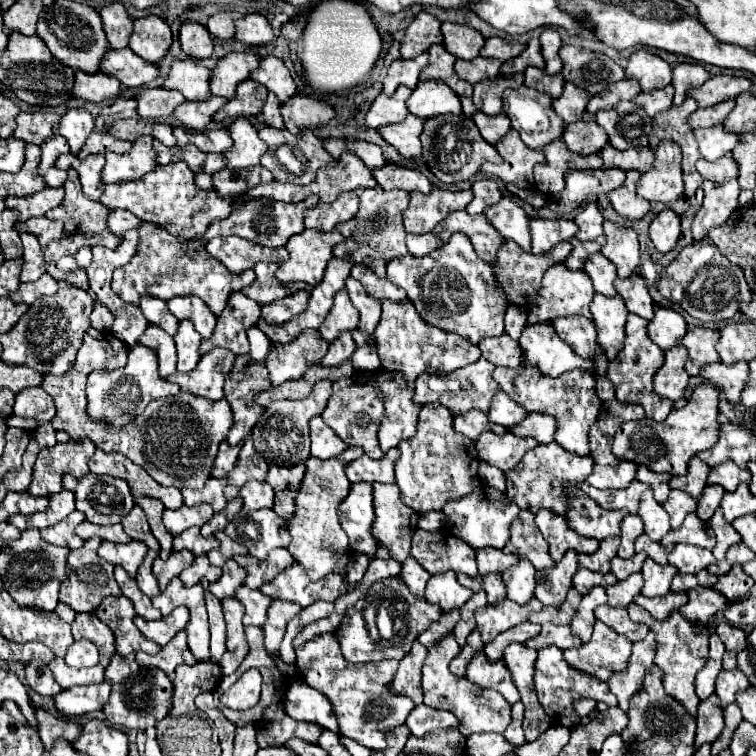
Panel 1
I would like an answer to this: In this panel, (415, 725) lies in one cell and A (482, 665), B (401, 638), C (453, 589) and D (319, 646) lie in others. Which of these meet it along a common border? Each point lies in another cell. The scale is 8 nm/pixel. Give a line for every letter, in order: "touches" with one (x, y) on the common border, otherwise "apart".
A: apart
B: apart
C: apart
D: touches (409, 713)

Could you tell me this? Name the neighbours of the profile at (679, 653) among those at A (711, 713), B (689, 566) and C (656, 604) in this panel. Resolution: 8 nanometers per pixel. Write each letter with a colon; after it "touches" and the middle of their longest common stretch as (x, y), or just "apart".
A: touches (697, 708)
B: apart
C: touches (651, 613)

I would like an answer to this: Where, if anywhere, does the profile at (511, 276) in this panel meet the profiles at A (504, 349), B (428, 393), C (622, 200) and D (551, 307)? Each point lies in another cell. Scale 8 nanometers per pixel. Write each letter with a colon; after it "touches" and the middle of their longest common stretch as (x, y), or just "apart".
A: apart
B: apart
C: apart
D: touches (541, 281)

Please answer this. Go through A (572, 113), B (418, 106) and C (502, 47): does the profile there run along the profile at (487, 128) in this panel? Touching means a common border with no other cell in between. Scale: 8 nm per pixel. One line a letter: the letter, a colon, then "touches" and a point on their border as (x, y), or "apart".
A: apart
B: touches (461, 104)
C: apart

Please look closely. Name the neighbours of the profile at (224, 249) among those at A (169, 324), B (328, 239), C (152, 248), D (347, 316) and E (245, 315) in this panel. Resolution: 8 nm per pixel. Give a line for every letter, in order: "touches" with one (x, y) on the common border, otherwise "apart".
A: apart
B: touches (286, 254)
C: touches (223, 263)
D: apart
E: apart

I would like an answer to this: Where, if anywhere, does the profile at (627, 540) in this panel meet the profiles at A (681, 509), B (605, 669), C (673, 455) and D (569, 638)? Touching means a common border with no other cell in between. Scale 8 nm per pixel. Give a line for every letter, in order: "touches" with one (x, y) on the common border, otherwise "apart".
A: apart
B: apart
C: apart
D: apart

